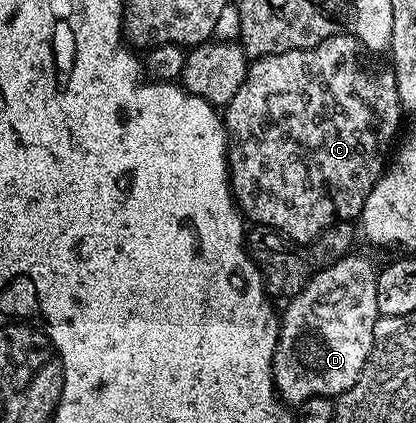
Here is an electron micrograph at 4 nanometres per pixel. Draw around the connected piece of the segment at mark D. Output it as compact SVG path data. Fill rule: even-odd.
M352 254L344 256L343 259L338 260L333 266L328 268L320 268L318 272L312 276L309 281L297 295L290 297L286 301L287 309L282 309L281 319L279 322L279 341L277 342L277 350L273 358L273 378L275 379L275 390L280 397L288 405L297 406L301 402L305 402L314 396L330 396L338 398L345 390L349 390L357 382L357 378L361 374L361 370L367 364L367 359L371 353L373 346L373 326L379 320L380 314L377 310L377 282L375 281L377 275L376 265L371 265L369 261L363 256Z

